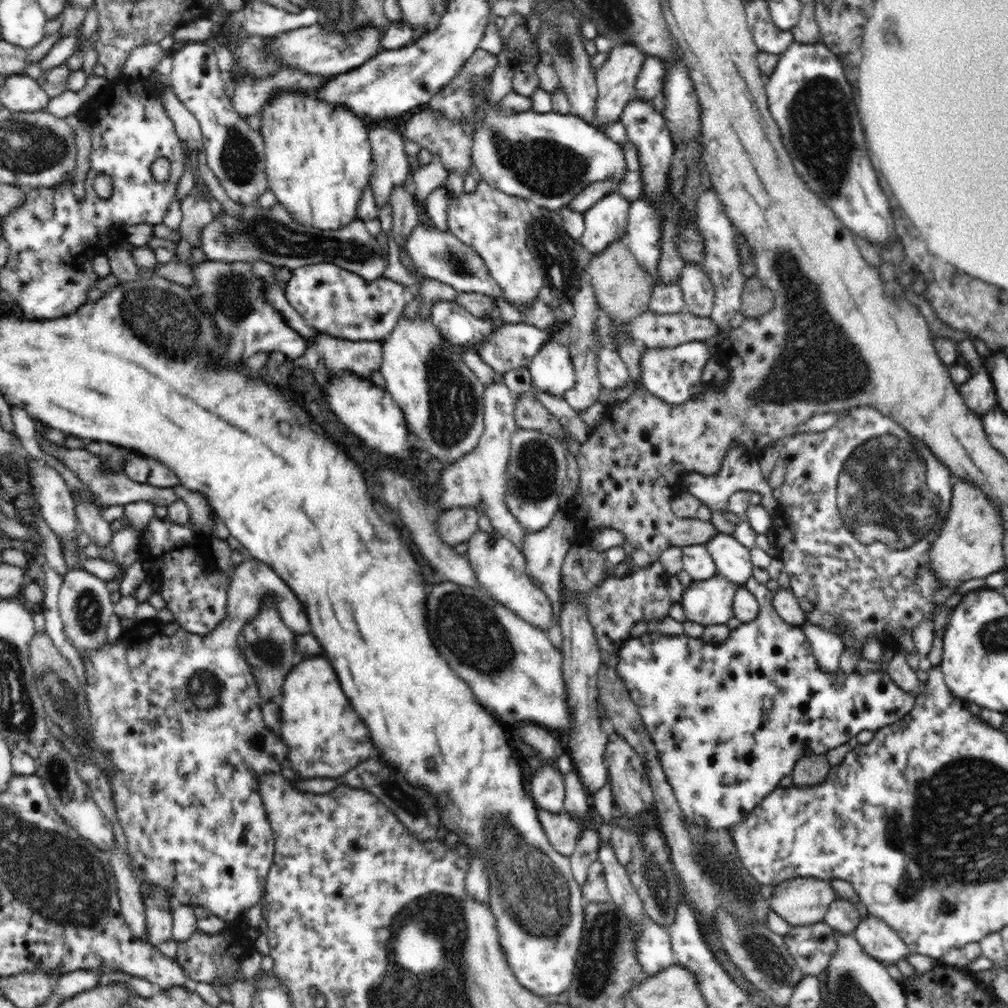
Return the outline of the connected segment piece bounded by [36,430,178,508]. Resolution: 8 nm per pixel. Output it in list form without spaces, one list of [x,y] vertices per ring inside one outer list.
[[[41,430],[36,431],[36,439],[40,448],[50,457],[58,459],[69,470],[72,470],[77,477],[89,487],[89,490],[93,493],[96,505],[100,507],[116,506],[116,505],[128,505],[136,502],[148,502],[152,505],[160,505],[169,507],[176,502],[177,495],[173,492],[173,488],[156,488],[150,486],[150,484],[140,484],[134,482],[134,480],[128,478],[124,473],[106,473],[104,471],[104,463],[100,457],[91,454],[84,450],[75,450],[75,448],[68,448],[65,446],[55,447],[53,444],[49,444],[48,440],[41,433]]]

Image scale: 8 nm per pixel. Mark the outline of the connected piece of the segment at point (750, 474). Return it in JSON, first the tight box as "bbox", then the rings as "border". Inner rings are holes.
{"bbox":[680,446,778,513],"border":[[[732,446],[726,454],[722,469],[717,476],[703,476],[697,473],[688,473],[682,476],[680,480],[683,480],[688,492],[714,511],[720,511],[721,513],[727,512],[728,500],[732,494],[739,491],[749,491],[751,493],[758,493],[762,498],[762,506],[769,513],[772,513],[777,507],[778,501],[773,496],[773,489],[769,487],[765,478],[762,478],[762,476],[757,456],[749,455],[741,446]]]}

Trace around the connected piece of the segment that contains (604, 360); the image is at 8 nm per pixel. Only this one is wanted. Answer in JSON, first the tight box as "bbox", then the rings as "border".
{"bbox":[596,347,631,390],"border":[[[600,347],[596,357],[600,381],[604,388],[614,390],[631,381],[622,357],[609,347]]]}

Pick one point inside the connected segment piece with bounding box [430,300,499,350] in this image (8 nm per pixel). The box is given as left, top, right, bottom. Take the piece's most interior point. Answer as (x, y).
(456, 325)

